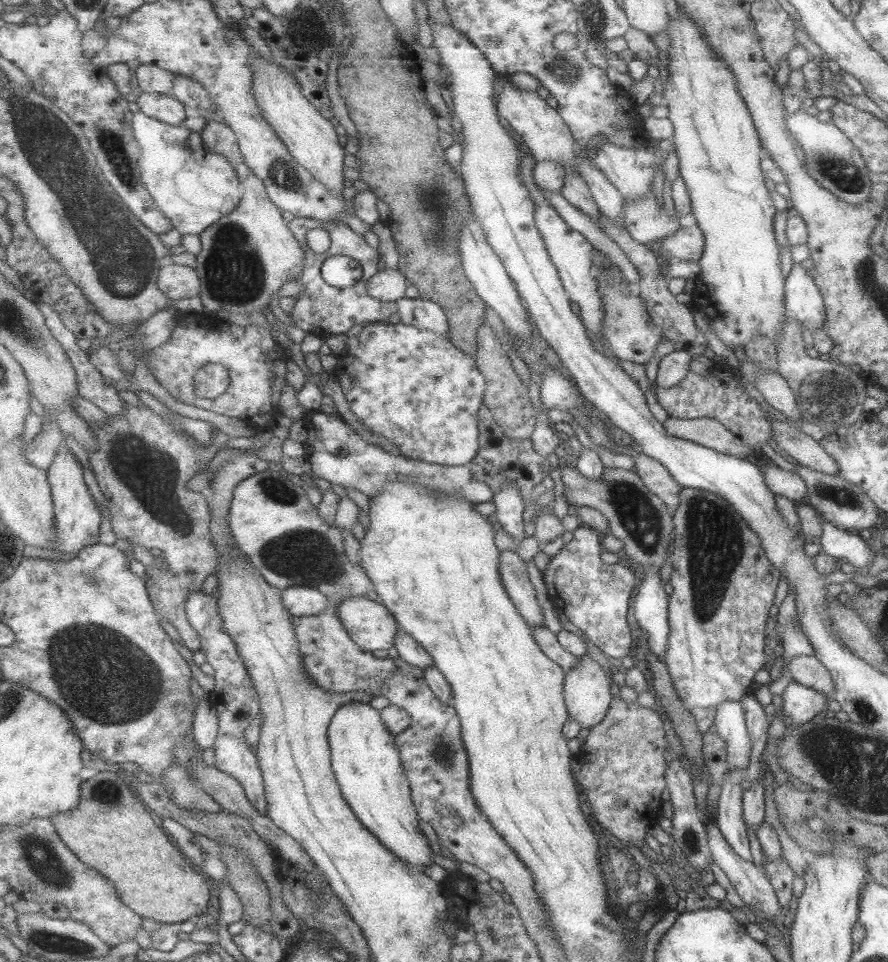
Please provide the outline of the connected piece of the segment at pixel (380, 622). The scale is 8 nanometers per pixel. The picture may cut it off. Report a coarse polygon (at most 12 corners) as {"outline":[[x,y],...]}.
{"outline":[[351,598],[338,615],[362,648],[396,647],[400,622],[381,600]]}

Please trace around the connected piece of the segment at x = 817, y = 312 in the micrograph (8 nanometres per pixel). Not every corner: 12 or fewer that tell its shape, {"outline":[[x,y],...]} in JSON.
{"outline":[[798,263],[785,280],[787,313],[812,333],[823,329],[823,296]]}

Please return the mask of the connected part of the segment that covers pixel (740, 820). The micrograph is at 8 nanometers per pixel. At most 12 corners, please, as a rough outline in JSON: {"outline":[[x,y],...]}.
{"outline":[[742,770],[725,775],[715,817],[726,842],[752,861]]}

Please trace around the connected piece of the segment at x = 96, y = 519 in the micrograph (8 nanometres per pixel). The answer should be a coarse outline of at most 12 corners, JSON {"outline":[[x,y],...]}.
{"outline":[[65,444],[49,470],[58,551],[102,542],[106,522]]}

